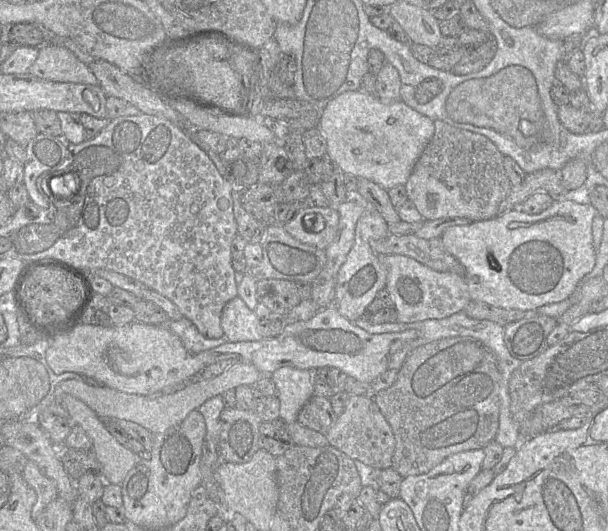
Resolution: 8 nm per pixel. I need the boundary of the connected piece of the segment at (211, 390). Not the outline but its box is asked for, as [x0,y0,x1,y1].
[54,361,263,434]

